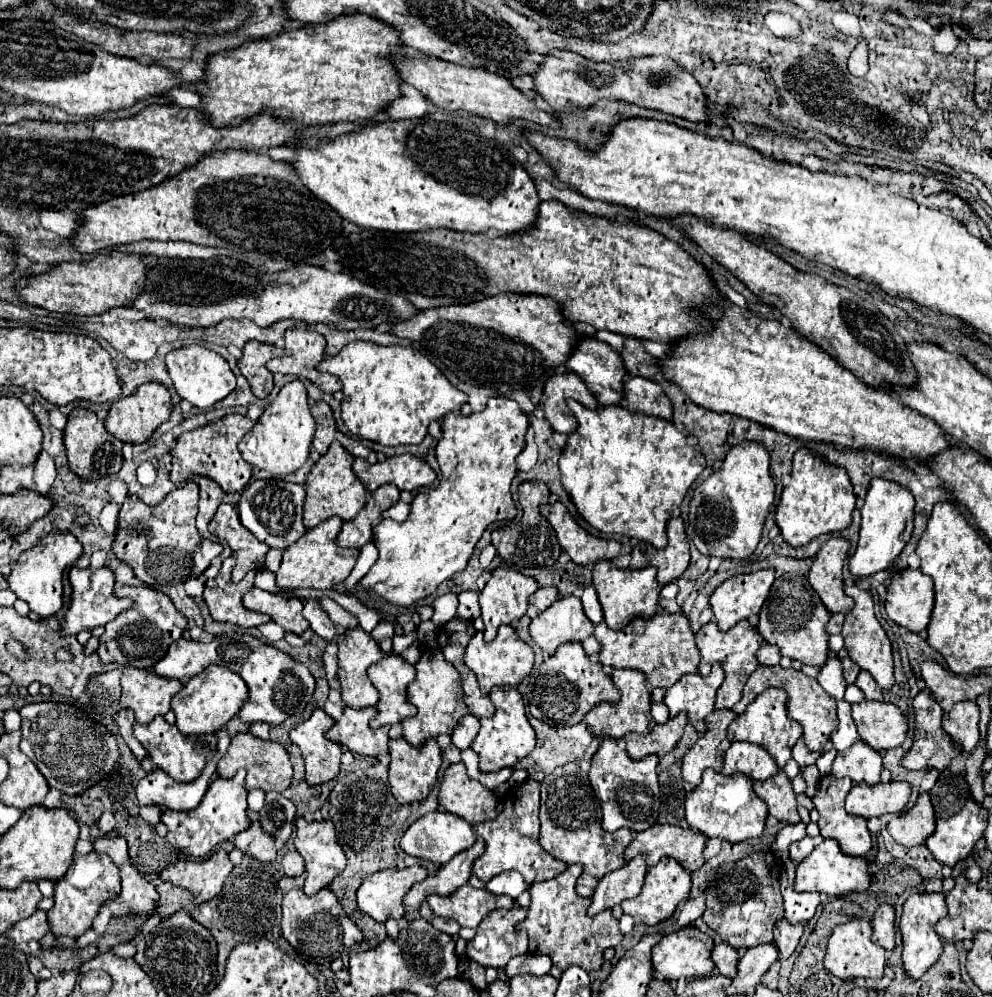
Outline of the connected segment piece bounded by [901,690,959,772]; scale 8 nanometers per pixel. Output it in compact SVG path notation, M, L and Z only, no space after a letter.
M921 690L913 698L913 714L915 714L915 736L913 736L913 746L907 750L907 754L901 758L901 766L905 770L923 770L923 768L935 768L935 770L945 770L955 756L959 756L959 744L947 736L941 728L941 716L943 710L941 706L929 696L927 690Z

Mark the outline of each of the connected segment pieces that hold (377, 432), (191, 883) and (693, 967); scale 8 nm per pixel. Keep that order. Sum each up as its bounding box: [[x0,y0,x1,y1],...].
[[317,342,467,446],[161,848,233,904],[651,926,713,980]]

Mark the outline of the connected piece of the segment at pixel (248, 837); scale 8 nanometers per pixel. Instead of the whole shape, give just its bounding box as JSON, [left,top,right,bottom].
[233,810,277,862]

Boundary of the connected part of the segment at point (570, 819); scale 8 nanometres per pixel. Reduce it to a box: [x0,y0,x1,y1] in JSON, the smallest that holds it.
[539,762,633,896]

